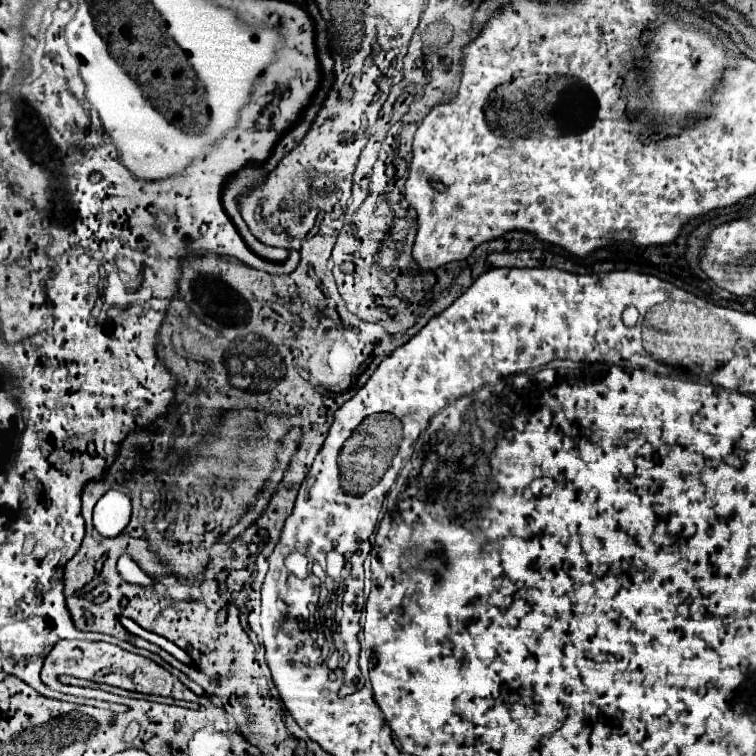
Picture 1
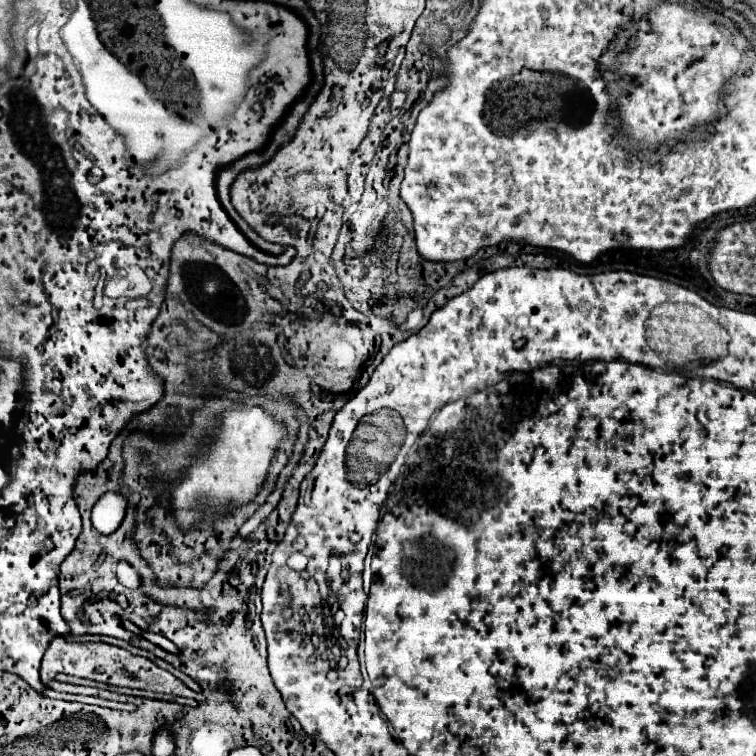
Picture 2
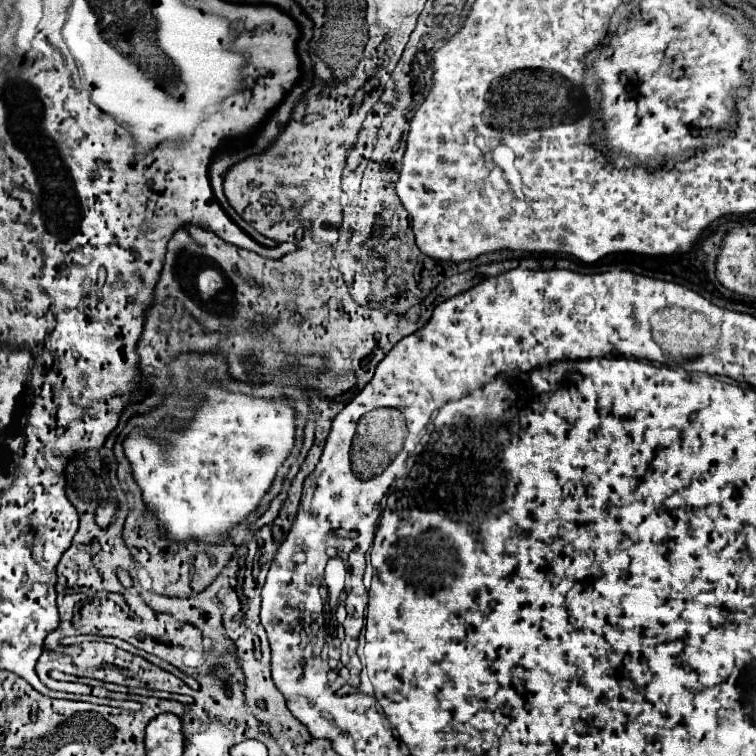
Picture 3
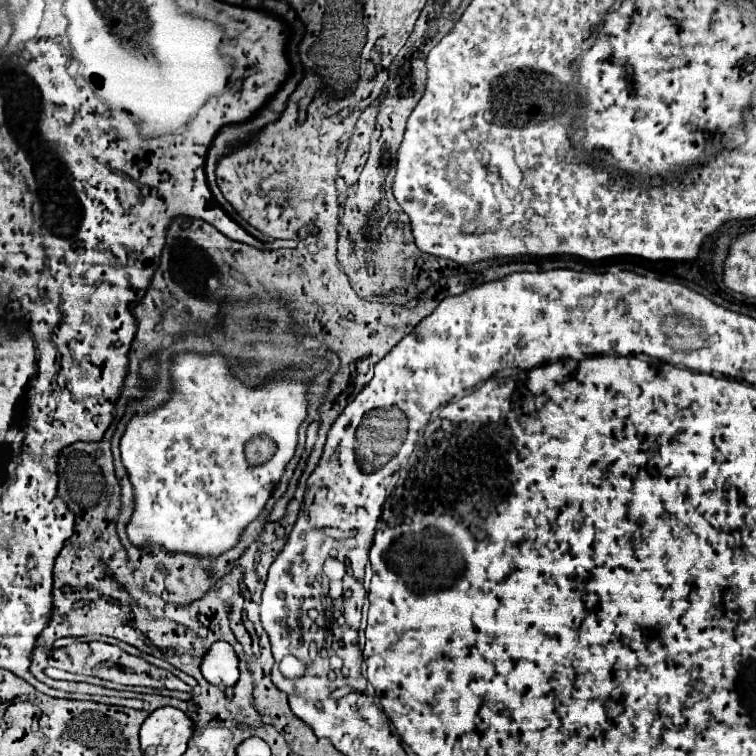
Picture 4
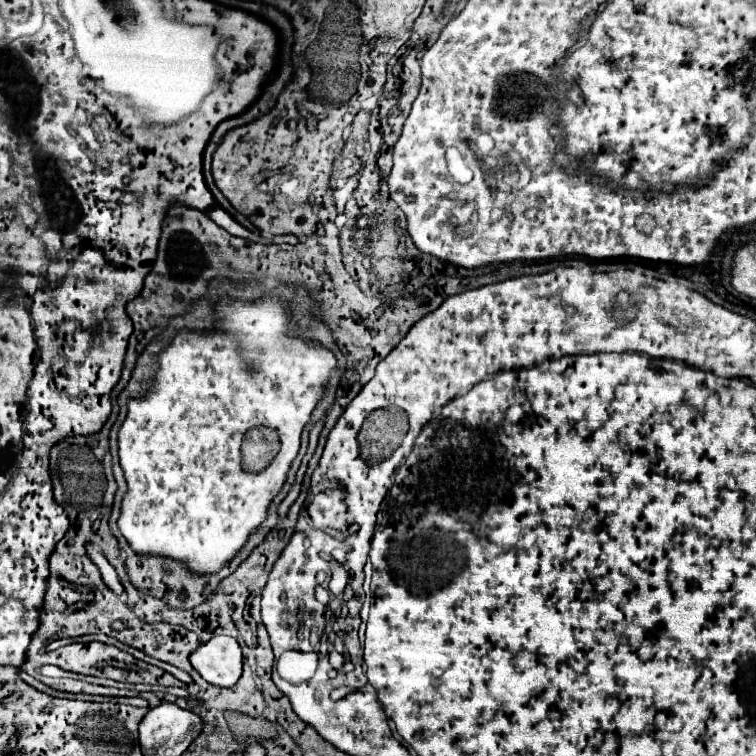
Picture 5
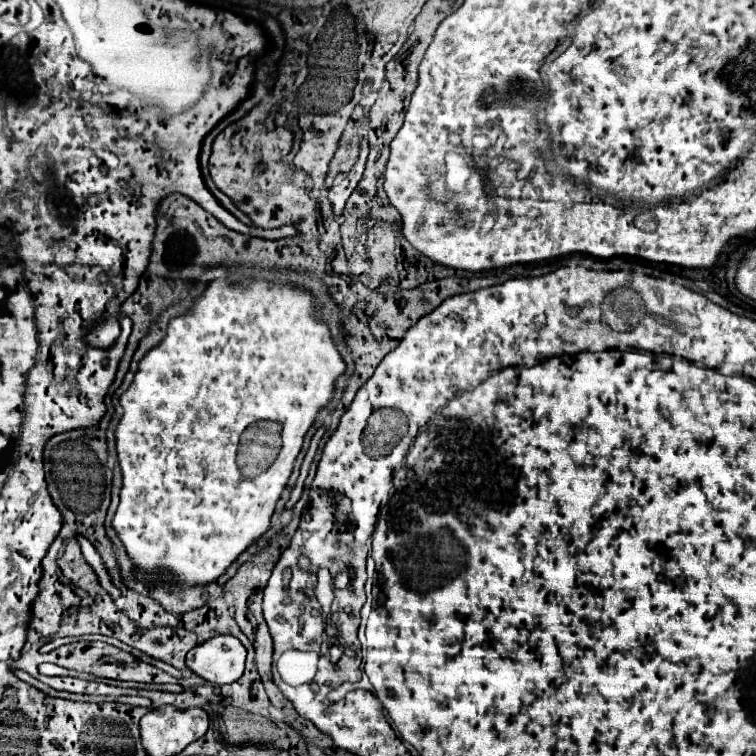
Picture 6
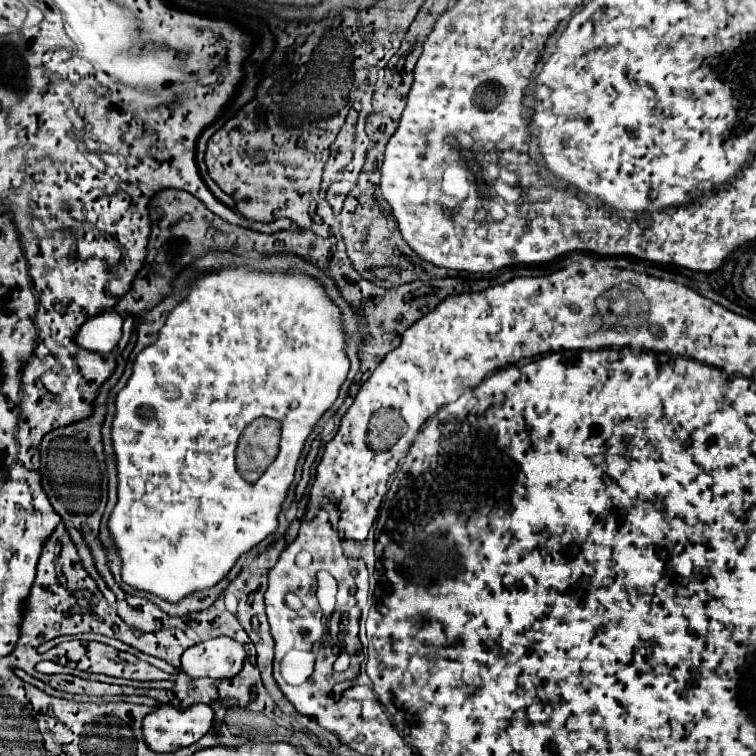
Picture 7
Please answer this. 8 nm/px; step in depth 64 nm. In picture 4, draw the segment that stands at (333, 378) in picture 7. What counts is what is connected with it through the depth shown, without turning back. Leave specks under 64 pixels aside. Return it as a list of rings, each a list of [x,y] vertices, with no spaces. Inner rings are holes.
[[[180,354],[174,358],[172,362],[172,398],[162,406],[162,408],[156,408],[148,414],[138,414],[130,420],[130,424],[126,426],[126,432],[120,440],[120,450],[122,450],[122,462],[128,470],[128,476],[130,476],[130,482],[134,486],[134,492],[136,492],[136,498],[134,498],[134,514],[132,514],[132,520],[128,524],[128,536],[132,540],[132,544],[136,546],[142,546],[144,542],[152,542],[152,544],[162,544],[166,546],[166,550],[174,550],[174,552],[190,552],[190,554],[196,554],[196,556],[202,556],[202,558],[210,558],[210,556],[218,556],[230,548],[234,548],[240,540],[240,534],[242,530],[262,512],[264,504],[268,502],[270,494],[272,494],[272,488],[276,486],[276,482],[280,480],[282,472],[284,472],[284,466],[292,460],[294,456],[294,450],[296,450],[296,442],[298,442],[298,426],[302,424],[302,420],[306,418],[306,380],[302,380],[304,376],[312,378],[316,374],[320,374],[322,366],[326,362],[324,360],[316,360],[312,364],[312,368],[308,370],[296,370],[296,372],[284,372],[286,376],[282,376],[280,380],[274,380],[274,382],[268,382],[266,386],[262,388],[246,388],[240,380],[232,378],[230,372],[228,372],[228,366],[226,366],[226,360],[224,356],[220,354],[210,354],[210,356],[200,356],[200,354]],[[254,438],[270,438],[274,444],[276,444],[276,452],[274,456],[264,462],[264,464],[258,464],[258,466],[252,466],[246,456],[244,456],[244,446],[254,440]]]

